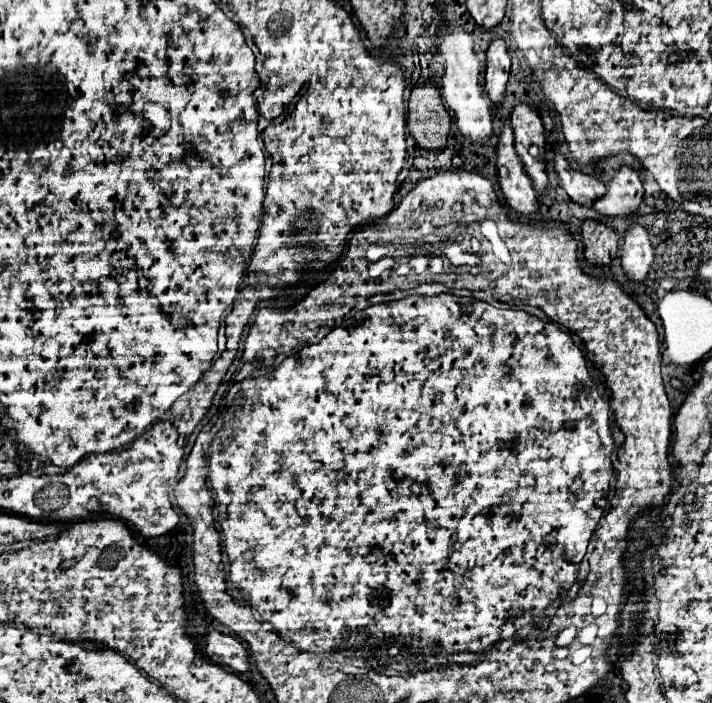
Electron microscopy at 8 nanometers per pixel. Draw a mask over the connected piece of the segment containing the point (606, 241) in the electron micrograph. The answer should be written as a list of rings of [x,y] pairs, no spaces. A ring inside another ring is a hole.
[[[586,219],[582,223],[582,239],[586,247],[584,257],[594,265],[608,265],[618,253],[620,235],[604,221]]]

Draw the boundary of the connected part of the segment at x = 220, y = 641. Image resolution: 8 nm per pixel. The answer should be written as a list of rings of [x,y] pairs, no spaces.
[[[210,631],[204,637],[204,651],[218,665],[226,665],[240,673],[248,671],[248,653],[246,653],[244,645],[230,635]]]

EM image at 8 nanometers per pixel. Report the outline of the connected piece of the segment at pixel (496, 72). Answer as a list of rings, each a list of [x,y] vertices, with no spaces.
[[[494,39],[486,51],[486,91],[494,105],[502,103],[504,87],[508,83],[510,57],[504,39]]]

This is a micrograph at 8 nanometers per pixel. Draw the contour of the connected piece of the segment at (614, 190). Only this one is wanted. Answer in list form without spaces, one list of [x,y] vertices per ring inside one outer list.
[[[622,165],[620,169],[616,169],[612,181],[608,183],[606,195],[596,199],[592,209],[608,217],[632,215],[638,211],[642,197],[644,197],[644,187],[642,181],[638,179],[638,173],[628,165]]]

